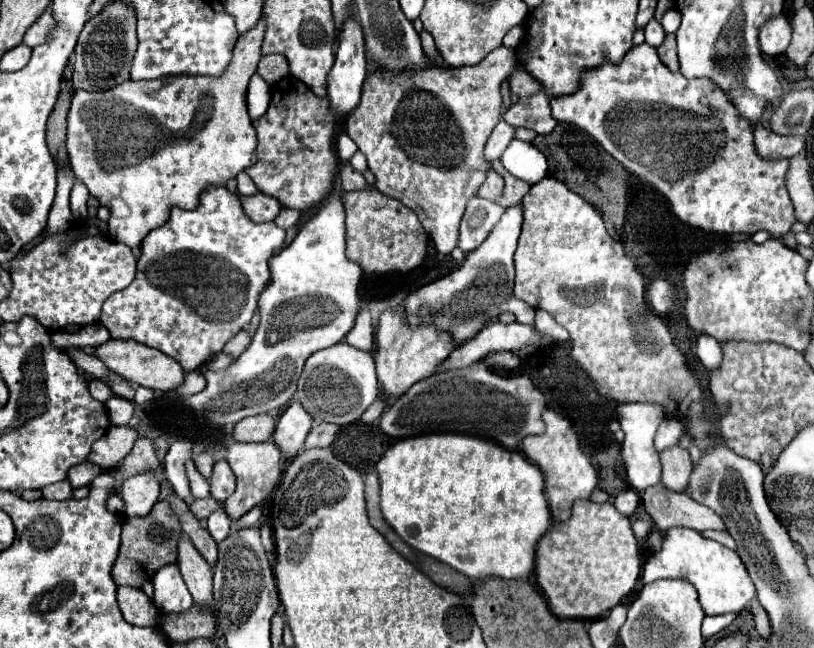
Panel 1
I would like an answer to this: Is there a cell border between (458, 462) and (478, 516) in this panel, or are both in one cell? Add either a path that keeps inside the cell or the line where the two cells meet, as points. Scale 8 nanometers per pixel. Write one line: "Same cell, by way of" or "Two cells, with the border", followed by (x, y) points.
Same cell, by way of (460, 487), (470, 520)

